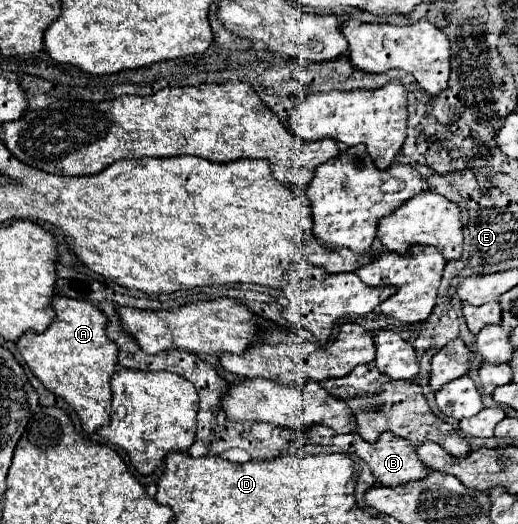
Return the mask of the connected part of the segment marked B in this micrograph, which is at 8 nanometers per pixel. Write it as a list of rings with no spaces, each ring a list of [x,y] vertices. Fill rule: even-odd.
[[[311,426],[311,430],[307,430],[309,442],[311,444],[321,444],[321,446],[337,446],[339,452],[345,454],[355,454],[361,460],[365,460],[373,472],[373,476],[377,478],[379,484],[383,486],[399,486],[411,480],[419,480],[427,476],[427,466],[417,458],[415,454],[415,446],[409,440],[403,440],[391,432],[383,432],[379,436],[377,442],[365,442],[359,434],[335,434],[331,428],[325,426]]]

